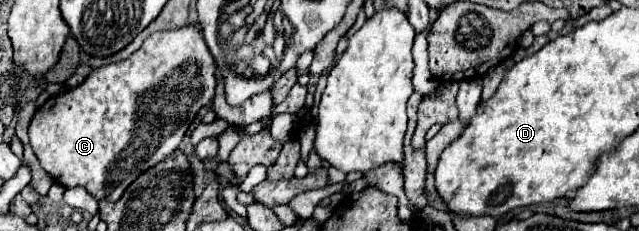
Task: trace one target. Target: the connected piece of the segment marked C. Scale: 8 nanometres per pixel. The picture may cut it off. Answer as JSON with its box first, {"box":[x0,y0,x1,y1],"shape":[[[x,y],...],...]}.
{"box":[28,26,216,202],"shape":[[[188,26],[188,28],[178,28],[176,32],[156,32],[152,36],[148,36],[148,40],[144,40],[142,48],[138,52],[134,52],[128,60],[124,62],[116,62],[116,64],[108,64],[108,66],[102,66],[102,68],[96,68],[78,88],[74,90],[68,90],[60,96],[54,96],[50,100],[46,100],[34,114],[32,122],[30,122],[30,128],[28,128],[28,134],[30,134],[30,146],[34,150],[34,154],[38,156],[40,160],[40,166],[58,182],[62,184],[64,188],[76,188],[76,186],[82,186],[86,188],[96,200],[110,200],[110,202],[118,202],[120,196],[124,194],[124,188],[128,188],[144,170],[148,168],[154,168],[158,162],[162,162],[168,154],[172,154],[180,140],[184,138],[190,122],[196,118],[198,110],[206,104],[212,102],[214,98],[214,88],[216,88],[216,64],[214,64],[214,58],[200,34],[200,26]]]}

